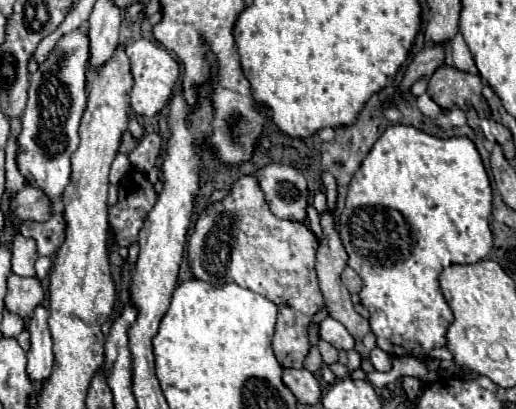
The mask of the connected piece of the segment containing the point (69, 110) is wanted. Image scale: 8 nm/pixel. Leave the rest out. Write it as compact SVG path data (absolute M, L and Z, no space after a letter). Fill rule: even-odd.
M74 29L60 37L46 61L30 77L28 105L22 117L22 133L18 137L20 157L18 169L24 179L40 187L54 203L60 201L70 177L70 155L78 149L78 125L86 109L86 73L90 59L90 41L86 29Z

